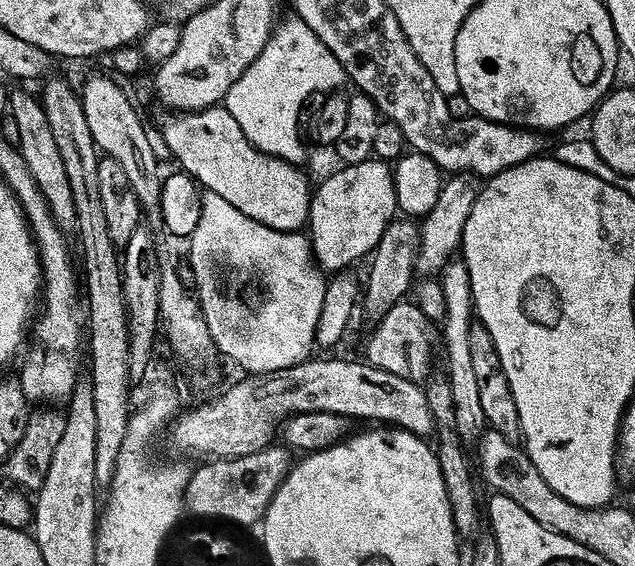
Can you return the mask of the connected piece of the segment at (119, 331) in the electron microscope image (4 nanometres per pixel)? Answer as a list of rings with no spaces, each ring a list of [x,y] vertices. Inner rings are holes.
[[[64,79],[43,80],[44,88],[38,91],[40,104],[46,113],[46,125],[50,133],[54,133],[54,145],[58,145],[58,153],[62,157],[62,165],[66,165],[66,177],[70,181],[70,193],[76,210],[75,230],[80,230],[80,243],[84,246],[84,275],[82,271],[82,287],[88,290],[86,295],[86,343],[88,346],[88,367],[92,372],[90,378],[93,385],[94,410],[96,414],[96,453],[95,481],[99,488],[111,486],[118,455],[125,437],[129,433],[132,421],[130,407],[129,373],[129,327],[128,312],[124,305],[124,285],[121,281],[121,264],[117,262],[118,251],[113,246],[107,232],[106,214],[102,207],[102,198],[98,189],[98,165],[101,156],[96,146],[96,136],[90,133],[90,125],[86,125],[84,106],[80,104],[77,88],[72,88]]]

